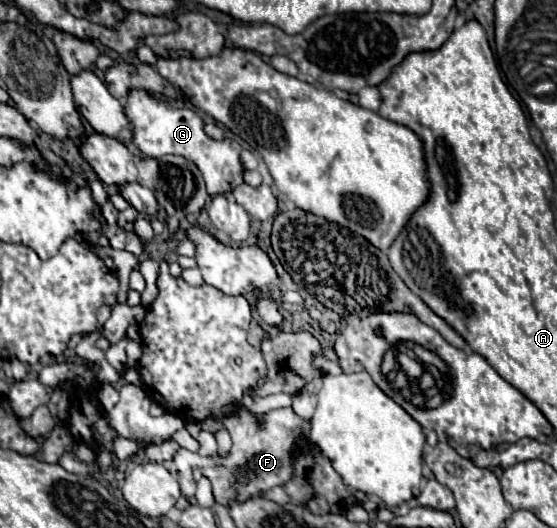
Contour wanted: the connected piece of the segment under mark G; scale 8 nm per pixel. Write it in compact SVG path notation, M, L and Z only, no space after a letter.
M131 91L125 105L125 113L135 125L133 143L141 149L141 153L153 159L163 155L181 155L187 161L195 163L205 179L207 193L211 197L221 193L225 195L243 183L243 165L239 161L241 145L233 139L213 141L211 137L207 137L203 131L203 119L193 109L189 107L177 109L163 99L147 95L145 91Z

